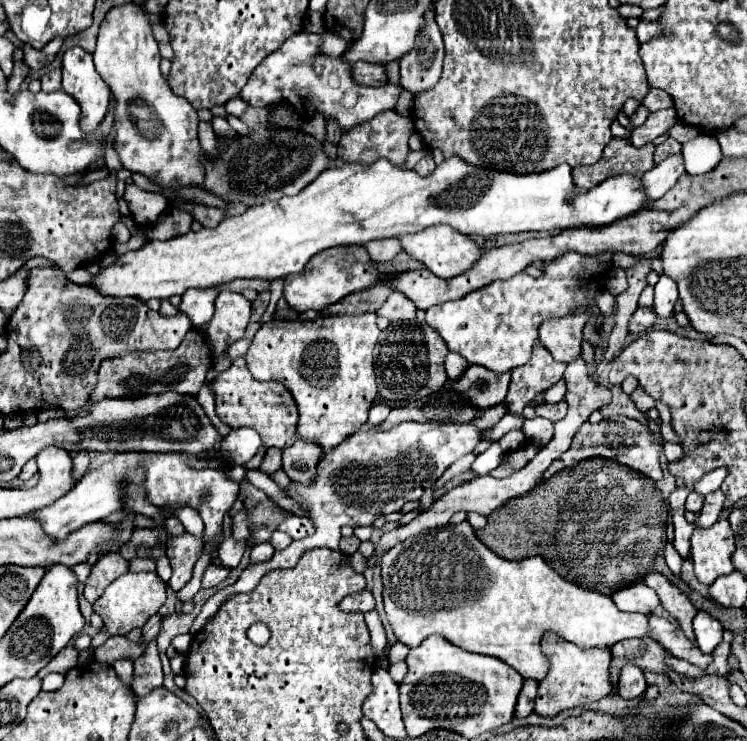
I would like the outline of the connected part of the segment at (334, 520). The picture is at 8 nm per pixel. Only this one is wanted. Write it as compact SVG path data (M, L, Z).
M401 422L389 430L365 428L321 458L311 486L293 482L295 494L289 496L311 512L309 518L317 528L313 534L313 548L337 548L343 524L373 526L379 514L399 512L407 502L419 500L445 468L457 458L473 452L477 442L479 432L475 424Z

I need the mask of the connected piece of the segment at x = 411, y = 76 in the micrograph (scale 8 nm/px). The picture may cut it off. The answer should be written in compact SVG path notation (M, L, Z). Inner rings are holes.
M427 12L425 16L427 26L417 36L415 48L407 52L399 64L401 64L401 78L399 86L407 92L421 94L429 88L433 88L441 76L443 66L443 38L435 24L435 12Z

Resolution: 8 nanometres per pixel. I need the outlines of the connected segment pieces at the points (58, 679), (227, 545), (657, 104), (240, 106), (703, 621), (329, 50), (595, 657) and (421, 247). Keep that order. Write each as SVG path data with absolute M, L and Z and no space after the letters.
M53 672L43 678L43 690L59 690L61 686L63 686L63 674Z
M227 536L221 544L219 544L219 558L223 562L223 566L227 568L237 568L243 552L245 552L245 540L235 540L233 536Z
M650 88L647 98L643 100L643 104L651 110L661 110L674 106L673 99L669 94L661 89Z
M233 98L233 100L229 100L229 102L225 104L225 110L227 110L231 116L241 118L241 114L247 110L247 104L245 104L241 98Z
M701 610L693 618L693 632L695 632L695 640L703 652L713 652L715 646L723 638L723 626L719 624L719 620L709 616L709 612L701 612Z
M331 34L331 38L327 38L325 42L323 42L325 46L325 56L331 56L331 58L339 58L339 56L343 56L345 54L345 50L349 48L349 44L345 44L345 40L341 40L339 36L333 36Z
M547 632L543 636L543 652L551 662L551 670L547 678L541 682L537 690L537 700L535 700L535 712L545 718L555 718L563 710L571 710L577 706L587 706L591 702L597 702L605 698L611 692L611 678L609 678L609 666L611 666L611 652L601 650L601 648L591 648L591 650L581 650L575 644L569 644L561 636Z
M431 226L417 234L399 236L399 240L401 240L405 252L409 252L413 258L421 260L439 278L453 278L461 272L467 272L481 258L481 248L469 236L457 232L449 226Z

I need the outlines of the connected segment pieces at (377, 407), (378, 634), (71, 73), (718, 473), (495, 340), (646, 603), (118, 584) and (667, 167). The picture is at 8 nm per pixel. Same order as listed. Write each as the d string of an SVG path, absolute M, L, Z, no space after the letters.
M375 402L371 408L371 414L369 414L369 424L377 426L377 424L385 422L387 416L389 416L389 406L385 402Z
M369 610L364 614L365 622L370 632L371 640L373 640L373 650L377 654L385 652L385 644L387 644L387 638L385 638L385 630L383 630L383 624L381 624L381 618L377 614L377 610Z
M69 48L63 56L63 90L81 106L81 128L93 132L107 114L111 90L93 66L93 56L83 48Z
M727 468L707 472L705 476L701 476L701 480L695 484L693 490L695 490L697 494L701 494L701 496L707 496L707 494L719 490L719 486L721 486L721 482L723 482L723 478L725 478L725 472L727 472Z
M567 252L565 256L557 256L557 260L545 262L543 274L539 278L529 276L527 272L519 272L509 280L497 280L481 290L471 292L469 296L455 300L455 302L445 302L439 306L433 306L427 310L425 322L435 328L437 334L445 340L451 352L461 354L469 364L485 366L497 374L501 372L511 372L513 368L527 364L531 358L531 352L535 346L541 346L539 340L539 326L543 320L549 318L563 318L569 314L575 314L577 308L589 308L595 306L595 296L599 290L605 290L605 280L607 280L607 264L611 262L613 254L597 254L597 256L585 256L579 252Z
M637 582L631 584L629 588L613 592L613 604L621 612L641 612L641 614L651 614L655 606L659 606L659 598L653 590L649 590L645 584Z
M127 572L107 586L103 596L93 604L93 610L101 614L107 636L127 634L133 628L143 628L145 622L159 612L159 608L165 604L165 590L167 584L155 572Z
M677 154L677 156L667 158L659 166L645 172L645 176L641 178L641 186L645 188L645 196L649 196L649 200L659 200L663 194L667 194L673 188L673 184L677 182L677 178L681 174L685 174L683 156Z

